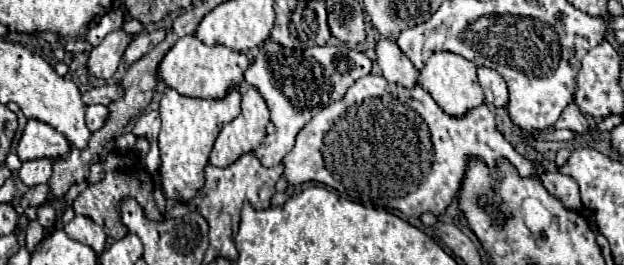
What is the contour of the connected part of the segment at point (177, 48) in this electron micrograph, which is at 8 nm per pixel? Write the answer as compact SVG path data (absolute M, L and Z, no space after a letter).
M182 36L160 62L158 74L166 86L178 90L184 96L218 100L224 98L234 86L244 82L244 72L250 68L250 64L252 60L244 52L236 52L222 44L206 46L196 36Z

